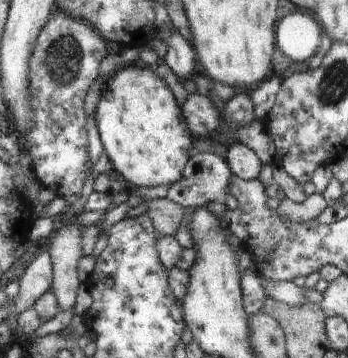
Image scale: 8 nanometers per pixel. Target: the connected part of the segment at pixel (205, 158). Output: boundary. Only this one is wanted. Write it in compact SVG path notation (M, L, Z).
M213 151L193 152L179 181L168 187L166 197L183 209L205 206L216 197L227 195L231 175L225 158Z

